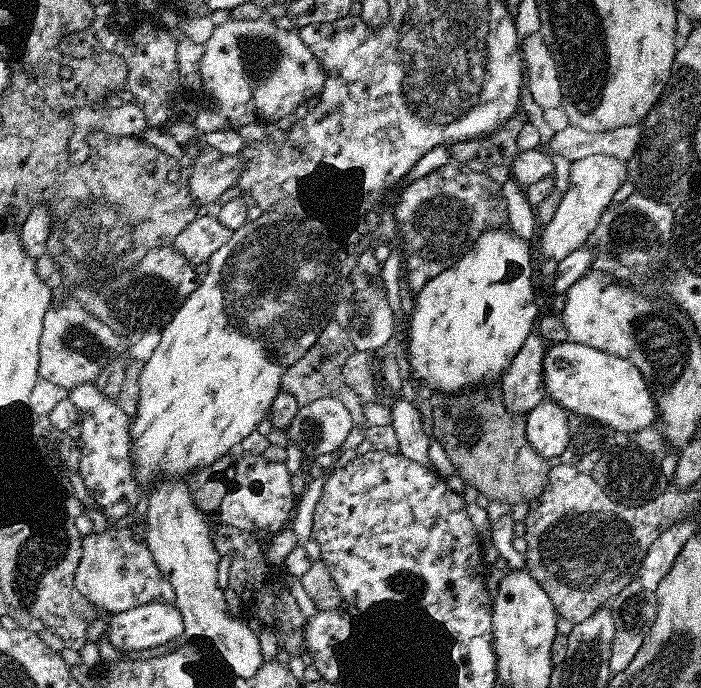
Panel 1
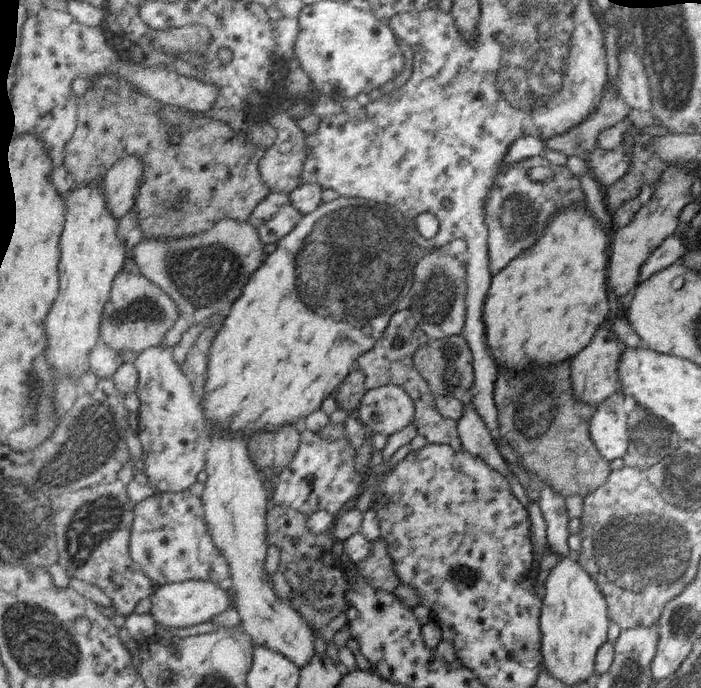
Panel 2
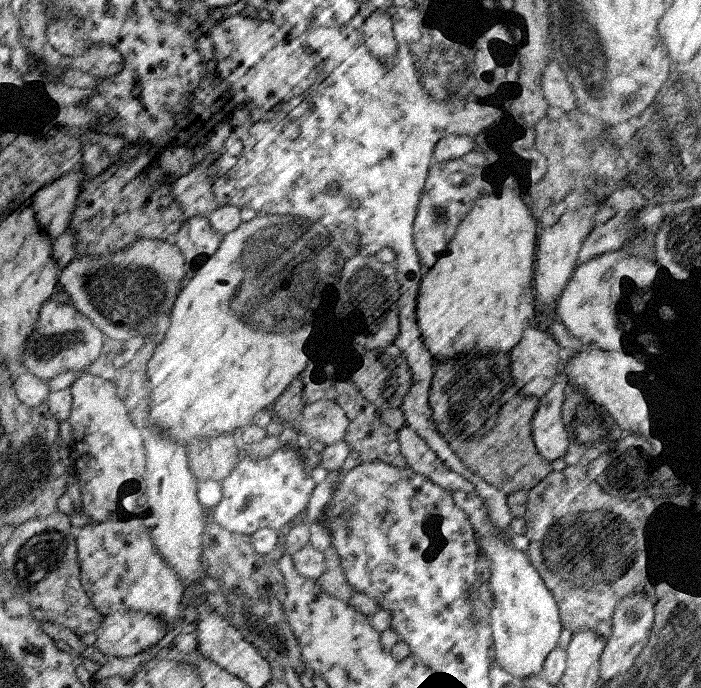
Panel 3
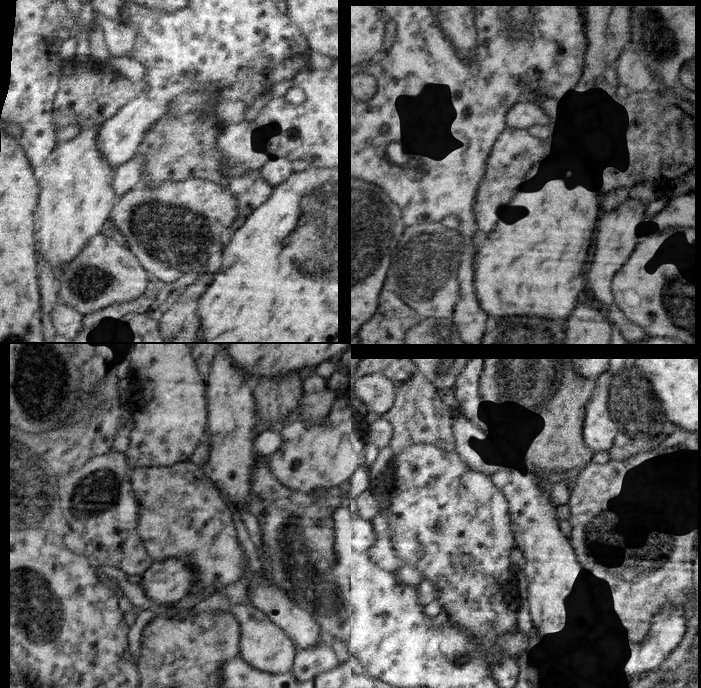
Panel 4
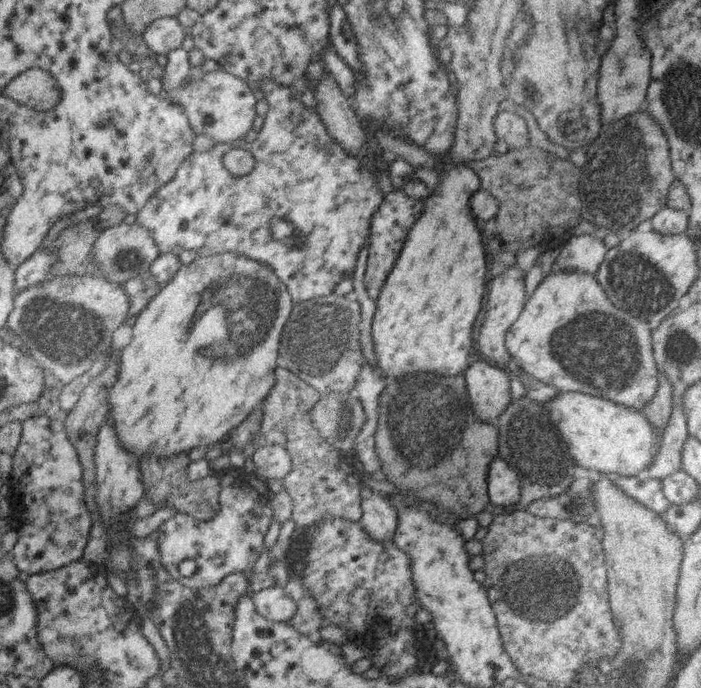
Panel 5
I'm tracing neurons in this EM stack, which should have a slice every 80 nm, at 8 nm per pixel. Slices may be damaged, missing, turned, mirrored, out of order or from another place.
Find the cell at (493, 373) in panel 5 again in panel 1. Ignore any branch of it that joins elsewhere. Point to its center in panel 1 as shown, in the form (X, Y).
(523, 389)

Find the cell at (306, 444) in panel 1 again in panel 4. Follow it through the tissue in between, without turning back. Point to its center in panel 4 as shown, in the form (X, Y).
(378, 393)

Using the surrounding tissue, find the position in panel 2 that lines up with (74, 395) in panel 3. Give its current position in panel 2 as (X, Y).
(139, 365)

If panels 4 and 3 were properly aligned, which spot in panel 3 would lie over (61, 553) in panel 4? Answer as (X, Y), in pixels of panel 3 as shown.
(12, 618)

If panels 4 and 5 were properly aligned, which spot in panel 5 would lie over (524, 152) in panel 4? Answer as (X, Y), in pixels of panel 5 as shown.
(406, 217)

